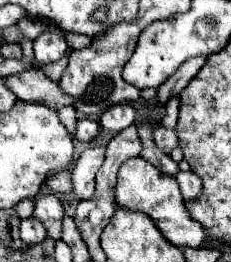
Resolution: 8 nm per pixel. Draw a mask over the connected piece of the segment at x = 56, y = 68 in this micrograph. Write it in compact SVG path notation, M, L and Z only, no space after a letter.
M67 51L59 61L51 63L51 65L41 65L41 69L43 69L43 73L47 73L53 81L59 81L59 79L61 79L61 73L63 73L65 67L67 67L67 63L69 63L69 51Z

